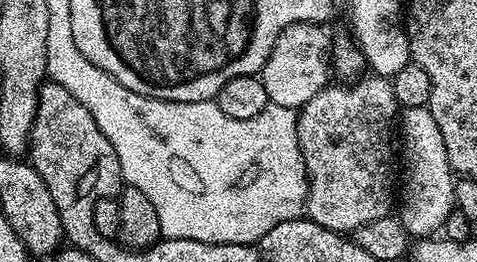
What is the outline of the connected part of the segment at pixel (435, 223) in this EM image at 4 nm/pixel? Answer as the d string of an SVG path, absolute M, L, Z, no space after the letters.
M410 107L403 110L398 117L398 133L404 136L404 194L398 197L398 216L406 227L409 238L428 239L439 234L444 228L446 219L452 213L456 200L454 187L456 181L452 164L446 155L446 143L442 143L442 131L438 131L438 123L434 123L434 115L426 107Z

